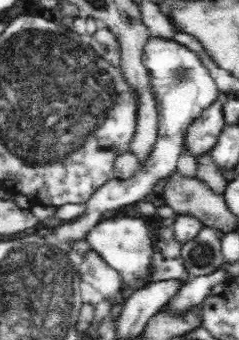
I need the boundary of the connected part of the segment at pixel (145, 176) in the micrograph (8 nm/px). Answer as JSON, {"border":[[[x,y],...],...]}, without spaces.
{"border":[[[150,37],[144,46],[141,59],[143,65],[149,70],[151,83],[156,92],[155,101],[159,117],[156,142],[152,150],[148,152],[148,158],[141,162],[138,172],[132,178],[109,180],[87,200],[85,211],[77,219],[62,222],[48,231],[46,236],[53,244],[64,247],[66,244],[84,240],[108,212],[136,201],[144,201],[148,195],[159,189],[162,181],[176,169],[180,150],[185,144],[184,133],[187,128],[216,102],[219,95],[218,86],[210,76],[210,72],[202,66],[200,58],[186,46],[182,46],[175,40]]]}

